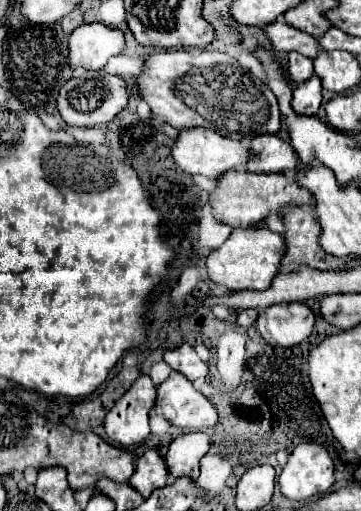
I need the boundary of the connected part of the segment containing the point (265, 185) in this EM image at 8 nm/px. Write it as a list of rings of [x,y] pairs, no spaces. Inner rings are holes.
[[[241,168],[239,172],[227,172],[223,178],[217,180],[217,188],[209,192],[209,206],[213,210],[213,216],[217,222],[227,224],[231,228],[247,228],[263,220],[269,212],[279,212],[289,202],[297,202],[301,206],[311,206],[313,198],[309,190],[297,186],[293,178],[287,178],[285,174],[269,172],[269,174],[253,174]]]

